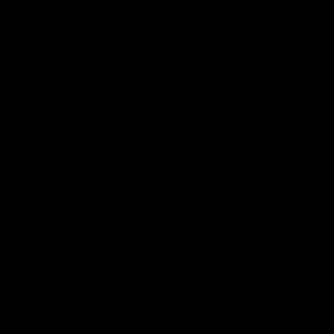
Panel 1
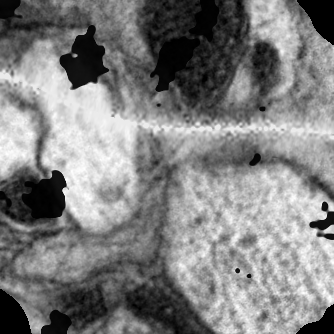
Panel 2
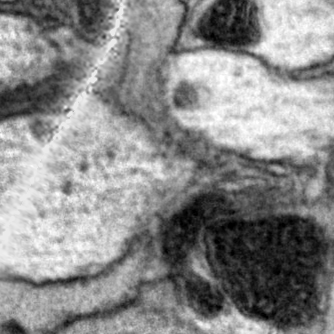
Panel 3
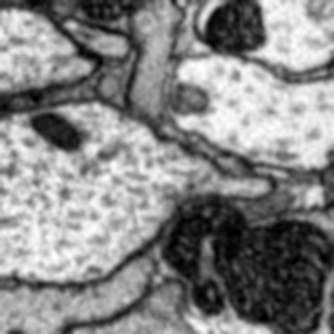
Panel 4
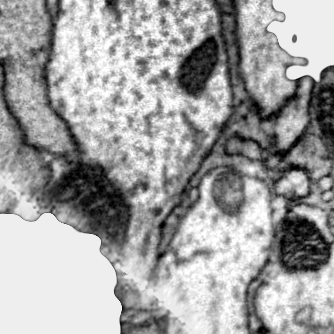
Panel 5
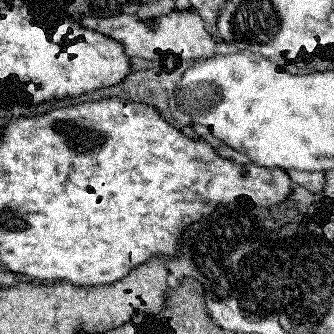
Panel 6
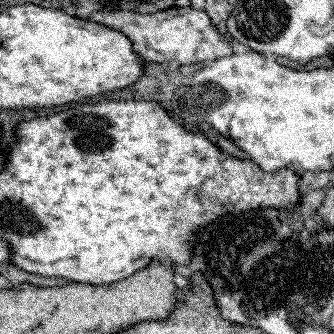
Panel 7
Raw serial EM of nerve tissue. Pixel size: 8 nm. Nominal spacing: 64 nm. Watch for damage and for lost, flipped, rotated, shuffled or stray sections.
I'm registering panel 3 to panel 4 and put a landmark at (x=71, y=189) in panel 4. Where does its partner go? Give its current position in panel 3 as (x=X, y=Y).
(x=73, y=184)

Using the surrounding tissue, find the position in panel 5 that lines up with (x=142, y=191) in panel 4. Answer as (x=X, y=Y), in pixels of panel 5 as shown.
(x=138, y=138)

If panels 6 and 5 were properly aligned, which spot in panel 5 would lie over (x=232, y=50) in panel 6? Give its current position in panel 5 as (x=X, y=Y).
(x=276, y=232)

